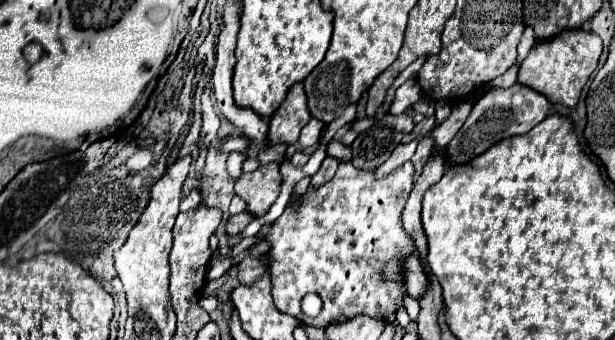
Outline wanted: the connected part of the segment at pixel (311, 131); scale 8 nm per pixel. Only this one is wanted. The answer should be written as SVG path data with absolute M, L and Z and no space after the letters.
M311 119L305 127L303 127L303 131L301 131L301 137L299 137L299 145L303 147L303 149L307 149L307 147L315 147L315 145L319 145L319 139L321 139L321 131L323 131L323 123L321 121L317 121L317 119Z

